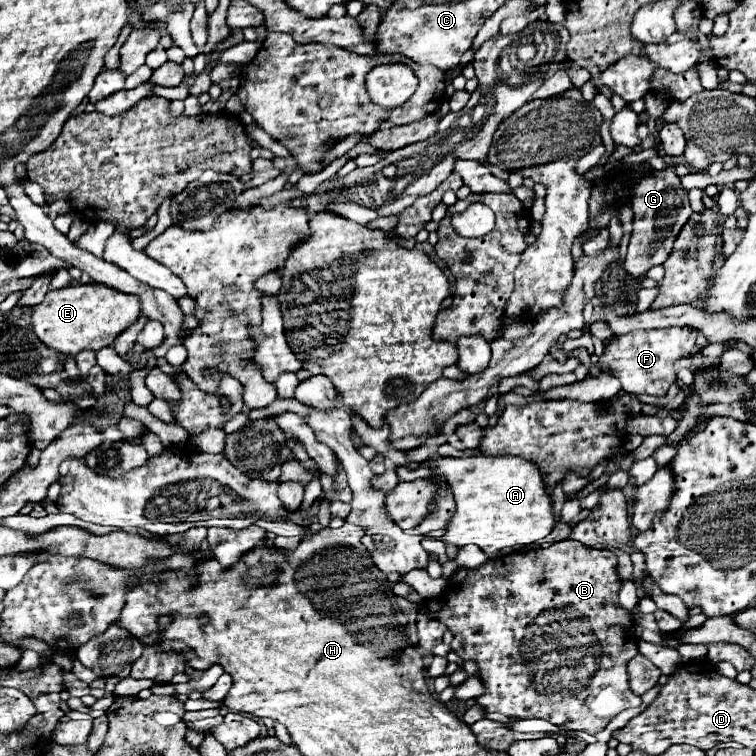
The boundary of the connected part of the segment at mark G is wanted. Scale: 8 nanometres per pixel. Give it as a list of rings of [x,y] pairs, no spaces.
[[[669,165],[665,171],[659,171],[655,177],[643,177],[635,183],[633,195],[631,195],[631,207],[635,213],[633,221],[633,235],[629,241],[629,251],[623,261],[625,271],[629,273],[631,281],[645,277],[645,273],[667,261],[669,253],[673,251],[673,243],[683,229],[683,225],[691,217],[691,205],[687,191],[681,187],[679,177],[673,173],[675,165]]]

